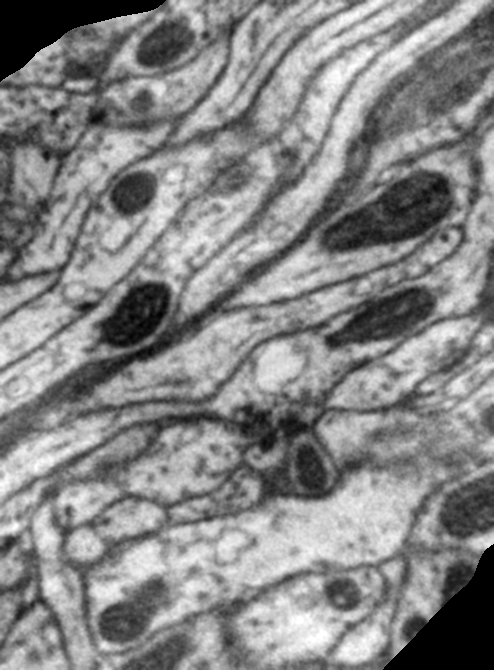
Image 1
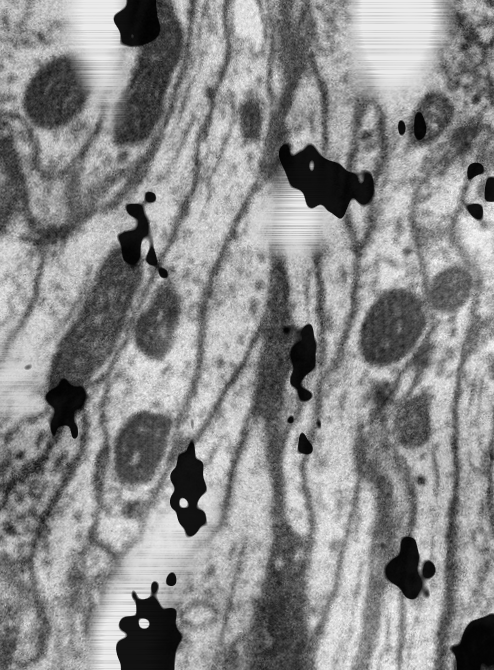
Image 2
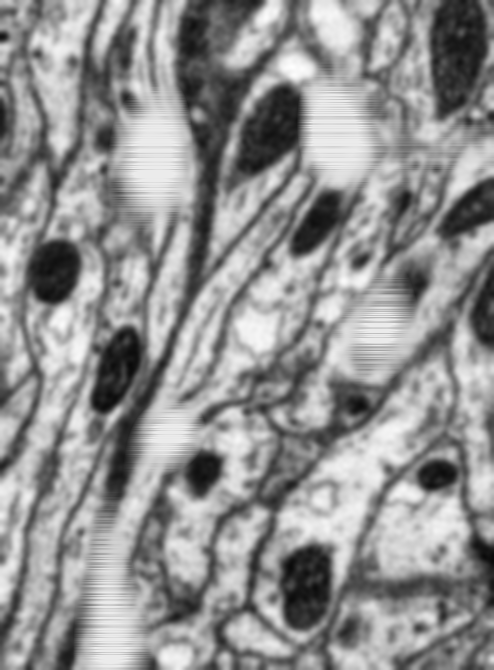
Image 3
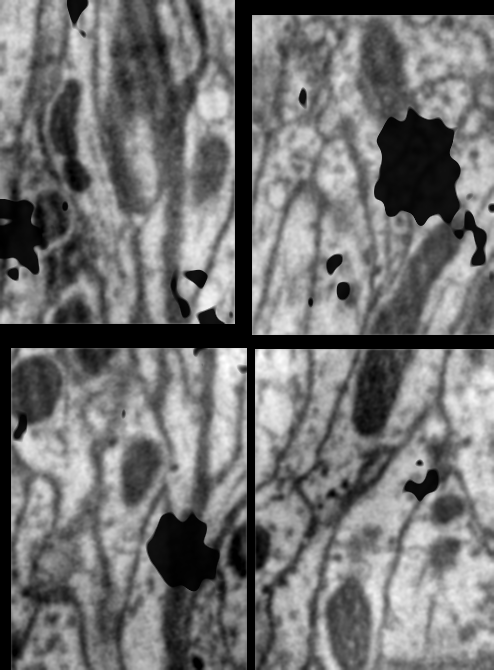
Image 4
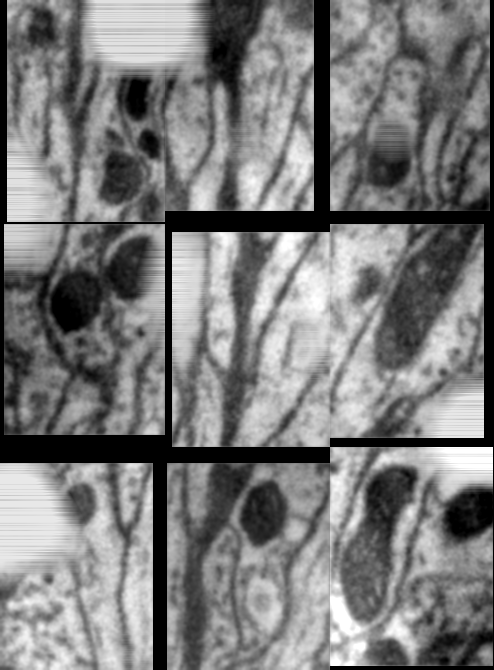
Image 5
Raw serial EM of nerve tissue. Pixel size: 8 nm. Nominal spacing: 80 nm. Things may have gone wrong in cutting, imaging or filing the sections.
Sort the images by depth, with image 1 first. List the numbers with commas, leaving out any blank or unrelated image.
1, 3, 4, 5, 2

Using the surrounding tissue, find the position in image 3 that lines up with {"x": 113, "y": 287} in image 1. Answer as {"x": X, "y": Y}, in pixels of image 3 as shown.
{"x": 84, "y": 360}

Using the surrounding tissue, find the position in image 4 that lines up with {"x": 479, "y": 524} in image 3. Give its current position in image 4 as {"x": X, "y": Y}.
{"x": 493, "y": 557}

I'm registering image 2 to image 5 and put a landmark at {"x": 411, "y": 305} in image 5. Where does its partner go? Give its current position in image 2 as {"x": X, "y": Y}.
{"x": 110, "y": 309}

